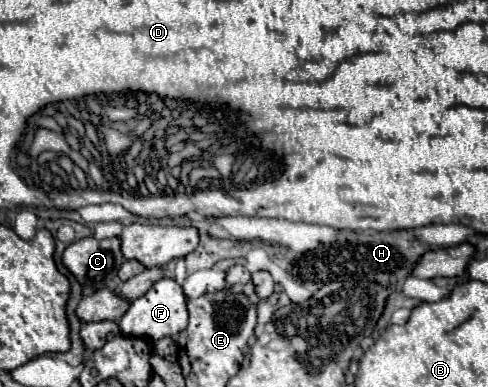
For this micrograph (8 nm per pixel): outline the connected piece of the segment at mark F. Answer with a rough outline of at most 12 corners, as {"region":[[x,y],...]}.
{"region":[[160,278],[120,320],[124,336],[160,340],[188,324],[186,294]]}

